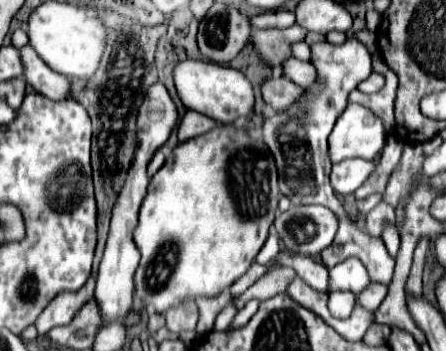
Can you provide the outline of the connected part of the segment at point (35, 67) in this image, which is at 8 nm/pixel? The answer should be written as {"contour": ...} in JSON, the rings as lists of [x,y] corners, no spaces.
{"contour":[[[23,46],[21,56],[23,56],[23,66],[25,66],[25,78],[39,94],[43,94],[55,102],[71,98],[71,82],[67,78],[63,78],[61,74],[53,72],[35,54],[35,50],[31,46]]]}

